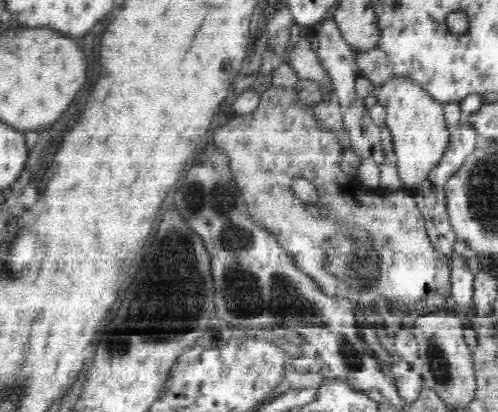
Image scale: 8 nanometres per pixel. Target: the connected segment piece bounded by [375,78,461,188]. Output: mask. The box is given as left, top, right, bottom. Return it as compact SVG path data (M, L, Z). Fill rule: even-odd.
M394 78L388 79L380 86L376 86L375 98L386 111L386 126L390 129L393 138L393 147L397 156L397 171L402 179L402 184L406 187L419 186L419 182L425 179L428 171L431 171L440 160L440 157L447 150L451 140L450 128L457 126L460 122L459 102L441 103L434 100L420 84L412 82L410 79Z

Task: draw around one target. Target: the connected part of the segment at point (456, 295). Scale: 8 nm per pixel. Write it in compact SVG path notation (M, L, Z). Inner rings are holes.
M452 253L450 255L450 282L452 283L451 300L453 300L453 309L459 312L472 313L470 303L473 301L473 282L474 274L464 257Z

